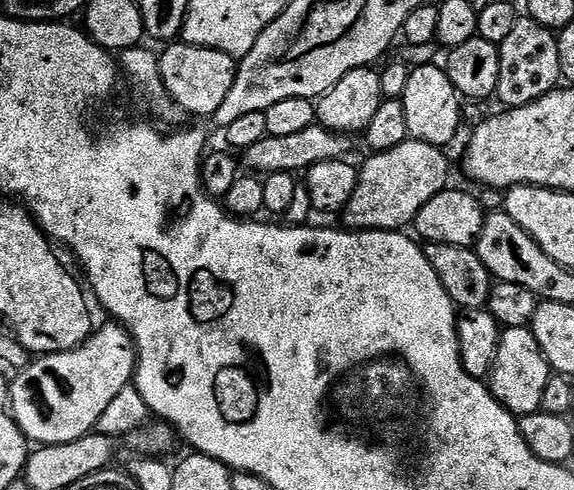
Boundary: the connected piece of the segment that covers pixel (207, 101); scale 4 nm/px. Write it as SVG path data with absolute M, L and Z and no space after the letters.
M184 40L174 41L160 51L161 82L165 92L172 98L174 107L186 110L189 114L198 114L205 118L216 115L219 104L227 100L227 92L231 92L231 84L235 84L238 59L227 52L219 52L215 48L193 46Z

